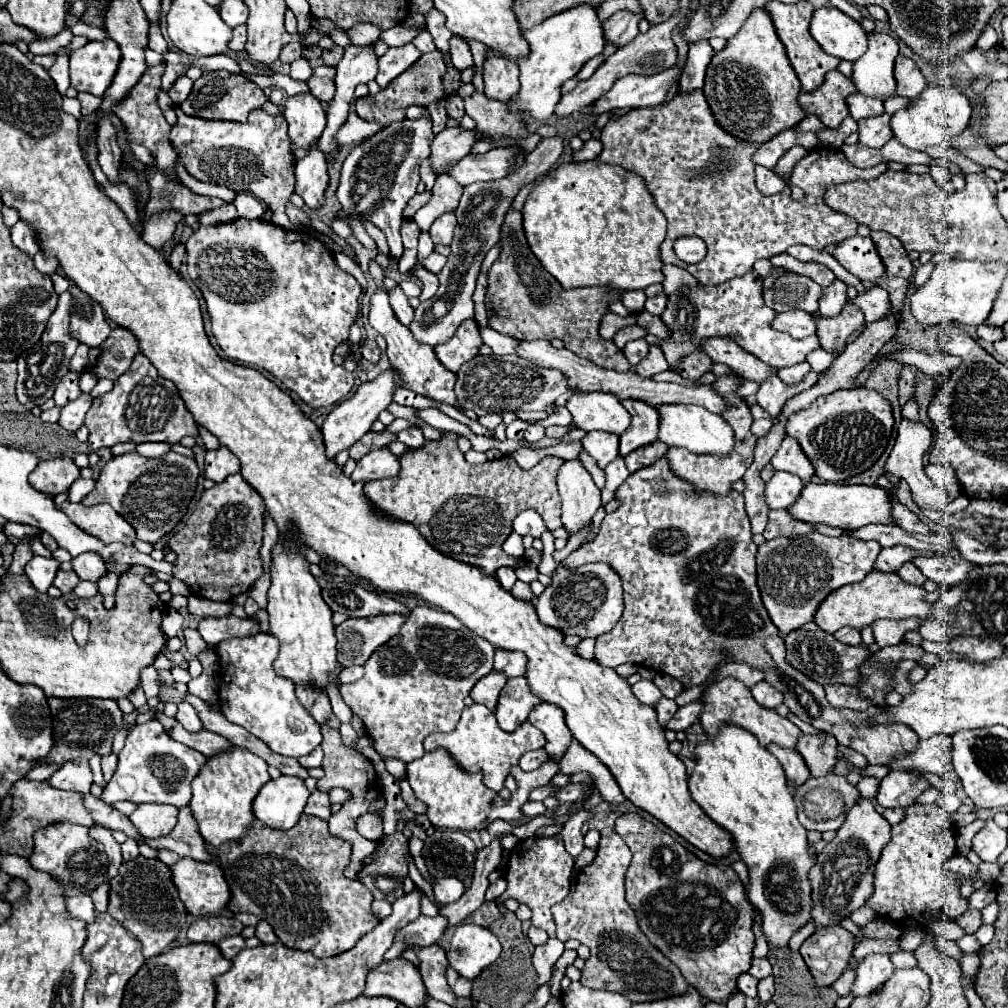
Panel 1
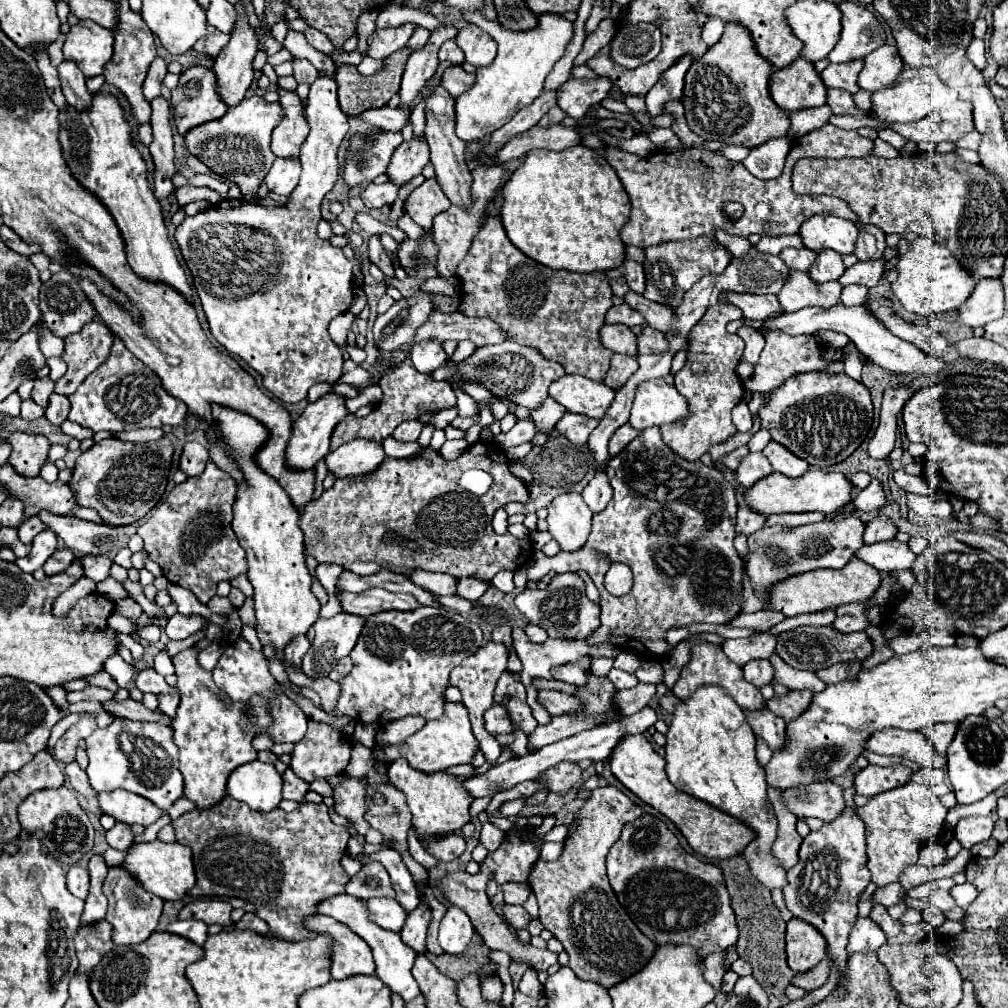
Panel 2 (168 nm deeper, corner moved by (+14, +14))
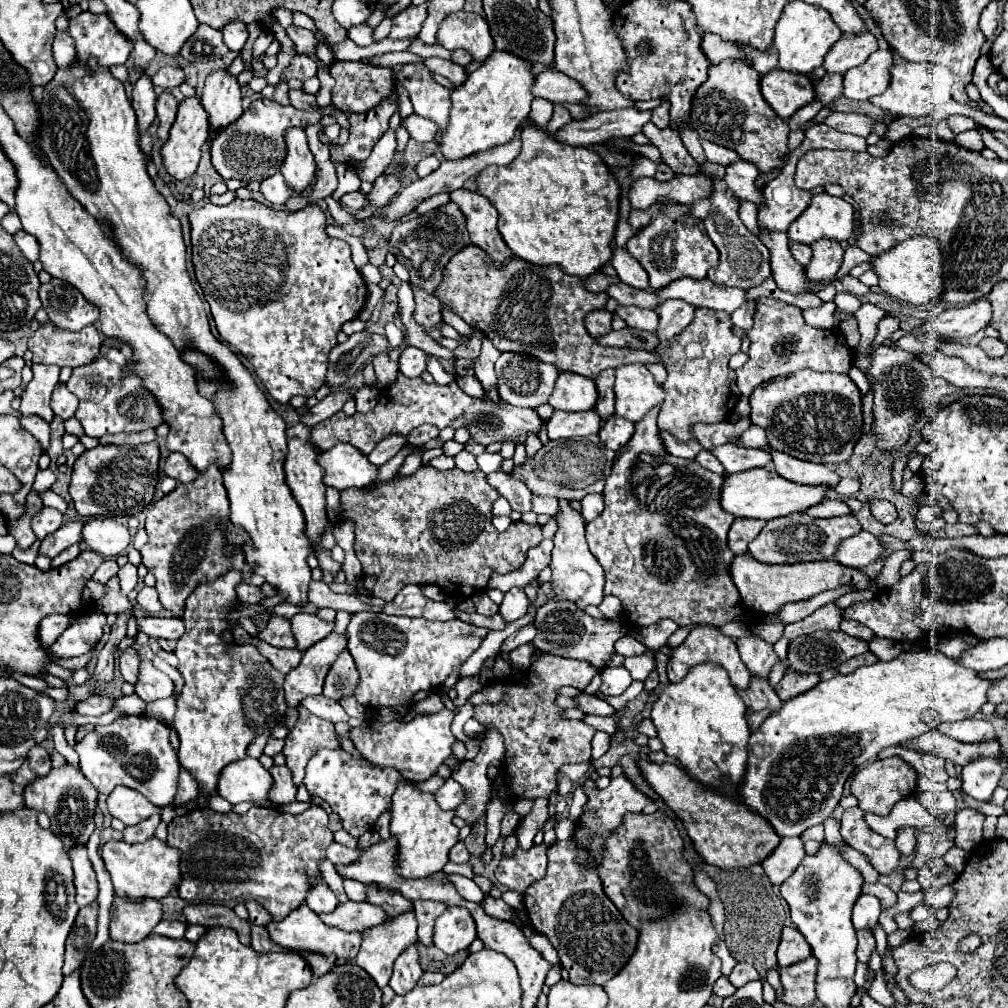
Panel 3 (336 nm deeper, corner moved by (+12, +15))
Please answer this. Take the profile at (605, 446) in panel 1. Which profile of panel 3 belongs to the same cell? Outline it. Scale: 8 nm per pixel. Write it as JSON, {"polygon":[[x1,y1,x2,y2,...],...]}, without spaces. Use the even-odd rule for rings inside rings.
{"polygon":[[555,410,547,422,547,432,551,440,589,436,589,434,597,434,599,428,601,428,601,418,595,410,587,410,587,412]]}

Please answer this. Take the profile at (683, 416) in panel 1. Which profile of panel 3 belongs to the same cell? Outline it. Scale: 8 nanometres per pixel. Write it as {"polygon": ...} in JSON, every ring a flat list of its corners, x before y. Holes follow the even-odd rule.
{"polygon":[[643,364,621,366,615,376,615,414,631,422,643,420,667,396,665,386,657,384]]}

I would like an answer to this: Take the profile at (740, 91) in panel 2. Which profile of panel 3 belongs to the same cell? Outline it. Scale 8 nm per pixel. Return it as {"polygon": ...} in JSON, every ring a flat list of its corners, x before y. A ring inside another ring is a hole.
{"polygon":[[725,58,709,66,707,80,697,88,691,106,691,126,701,140,735,150,743,160,755,162,761,172,771,172,787,154,789,124,761,96,761,74,743,60]]}

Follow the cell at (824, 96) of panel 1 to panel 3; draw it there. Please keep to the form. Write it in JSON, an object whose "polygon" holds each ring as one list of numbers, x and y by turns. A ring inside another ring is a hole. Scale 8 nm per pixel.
{"polygon":[[781,68,761,76,761,92,767,104,783,120,791,118,799,108,815,100,815,86,811,84,809,76]]}

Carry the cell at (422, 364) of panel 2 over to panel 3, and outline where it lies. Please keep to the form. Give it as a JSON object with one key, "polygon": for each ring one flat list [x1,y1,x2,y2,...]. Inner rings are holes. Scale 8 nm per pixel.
{"polygon":[[415,346,407,348,403,352,403,356,399,358,399,370,401,370,401,374,405,374,407,378,421,376,427,370,427,358,429,358,429,354,423,352,421,348,415,348]]}

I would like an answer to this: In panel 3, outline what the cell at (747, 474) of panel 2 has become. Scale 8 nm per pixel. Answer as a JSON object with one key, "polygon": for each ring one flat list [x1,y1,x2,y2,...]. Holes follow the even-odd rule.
{"polygon":[[725,444,725,446,713,448,711,452,719,458,719,462,725,466,725,472,729,472,729,474,761,468,761,466,767,466,771,462,769,452,743,448,737,444]]}

